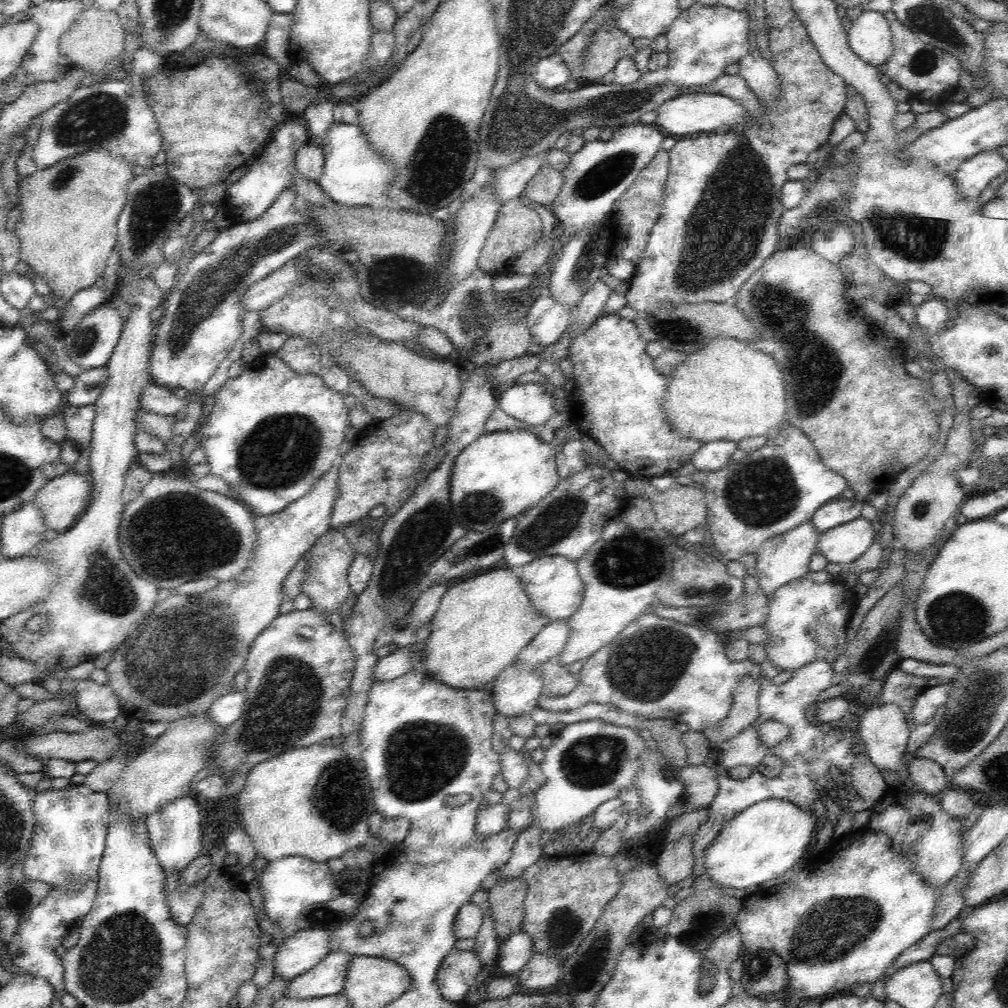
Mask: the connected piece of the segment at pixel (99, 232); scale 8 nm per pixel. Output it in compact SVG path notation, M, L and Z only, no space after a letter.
M95 148L74 158L64 158L45 169L37 169L30 176L19 177L18 195L22 211L14 228L20 239L19 260L24 260L50 285L60 305L102 278L106 262L116 246L117 220L126 204L126 188L136 175L131 165L111 156L109 150Z

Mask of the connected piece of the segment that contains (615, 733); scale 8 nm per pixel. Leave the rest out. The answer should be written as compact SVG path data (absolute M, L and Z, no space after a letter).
M598 719L567 724L552 735L551 745L544 750L544 758L539 762L545 776L545 783L535 792L534 823L542 831L555 833L566 826L578 827L578 824L590 816L602 802L618 797L620 790L634 787L634 778L642 768L640 758L646 752L646 746L637 730L632 727L618 726Z

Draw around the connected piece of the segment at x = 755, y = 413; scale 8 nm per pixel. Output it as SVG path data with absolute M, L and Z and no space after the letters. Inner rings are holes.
M716 338L701 350L686 355L667 384L662 410L667 422L682 437L701 443L720 439L738 442L742 438L776 434L776 430L786 423L786 390L782 370L776 366L774 358L748 348L736 338Z

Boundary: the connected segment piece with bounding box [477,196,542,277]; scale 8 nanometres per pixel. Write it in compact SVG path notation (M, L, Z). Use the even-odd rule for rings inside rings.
M516 196L512 200L506 200L499 208L496 222L485 240L477 266L492 277L509 273L518 256L528 250L539 238L542 238L542 223L538 213L532 210L532 207L527 207L523 197Z

